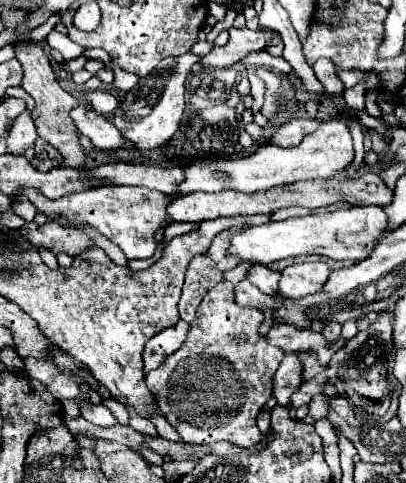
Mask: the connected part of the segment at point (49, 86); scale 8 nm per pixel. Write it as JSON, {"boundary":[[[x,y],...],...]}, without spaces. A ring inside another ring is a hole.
{"boundary":[[[18,39],[16,41],[16,59],[22,63],[22,69],[24,69],[24,79],[22,79],[22,89],[26,93],[32,95],[32,99],[36,101],[36,109],[32,111],[32,119],[34,119],[34,125],[38,129],[38,135],[46,141],[50,141],[62,155],[64,155],[64,167],[84,167],[84,159],[86,159],[86,153],[80,149],[80,143],[78,143],[78,131],[74,127],[74,123],[70,121],[70,109],[78,107],[78,99],[70,93],[66,93],[60,83],[56,81],[56,75],[50,67],[50,61],[44,53],[44,47],[42,43],[32,43],[30,39]]]}

